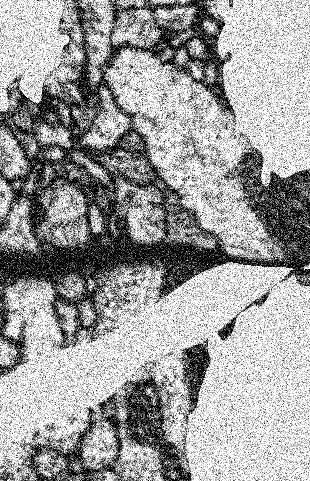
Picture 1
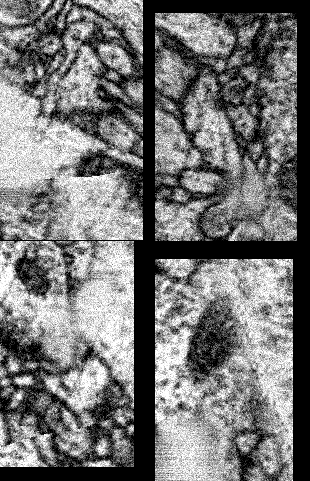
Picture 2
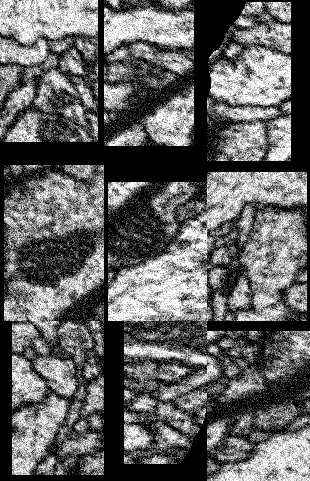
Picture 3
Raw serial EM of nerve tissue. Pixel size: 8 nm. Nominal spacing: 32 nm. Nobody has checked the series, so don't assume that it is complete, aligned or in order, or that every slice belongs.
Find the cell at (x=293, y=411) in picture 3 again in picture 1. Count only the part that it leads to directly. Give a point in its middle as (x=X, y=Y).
(x=182, y=233)

